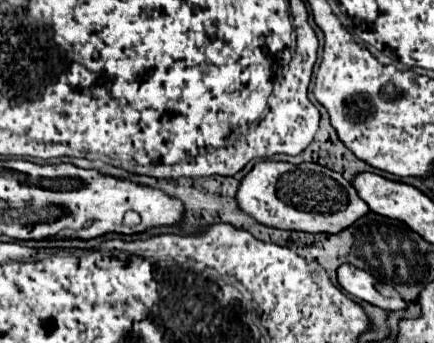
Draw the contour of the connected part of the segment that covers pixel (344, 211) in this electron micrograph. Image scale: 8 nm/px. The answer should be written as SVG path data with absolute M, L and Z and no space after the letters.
M269 159L259 161L241 179L235 199L241 205L241 211L267 227L309 233L337 233L369 211L363 199L359 199L353 185L343 179L341 173L321 167L319 163L293 165Z

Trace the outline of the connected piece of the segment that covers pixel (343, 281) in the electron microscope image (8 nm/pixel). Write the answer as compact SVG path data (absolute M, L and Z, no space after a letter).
M343 265L341 269L337 269L337 279L347 293L371 305L377 305L385 311L395 311L405 307L405 301L399 297L399 293L391 285L377 281L373 275L353 265Z

